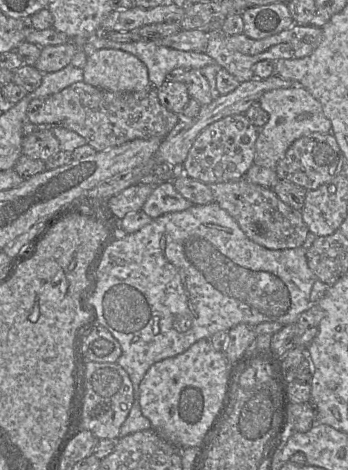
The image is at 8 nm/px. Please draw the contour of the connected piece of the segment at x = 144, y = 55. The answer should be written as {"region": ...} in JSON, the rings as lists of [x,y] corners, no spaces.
{"region":[[[94,37],[83,43],[79,49],[82,49],[87,56],[99,49],[119,49],[139,58],[148,68],[148,76],[151,86],[158,88],[166,81],[166,76],[176,68],[197,69],[206,77],[210,85],[210,92],[213,99],[220,96],[216,87],[216,76],[221,67],[204,52],[182,51],[170,47],[159,46],[150,39],[140,39],[135,42],[115,42],[103,37]]]}

